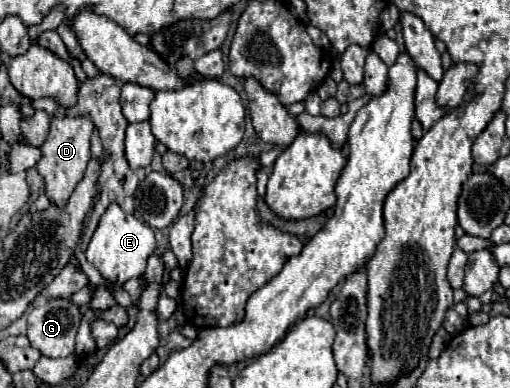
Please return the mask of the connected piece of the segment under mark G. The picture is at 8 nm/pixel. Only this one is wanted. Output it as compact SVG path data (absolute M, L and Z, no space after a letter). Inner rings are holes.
M50 299L28 315L28 339L44 357L68 357L82 321L80 307L70 299Z

